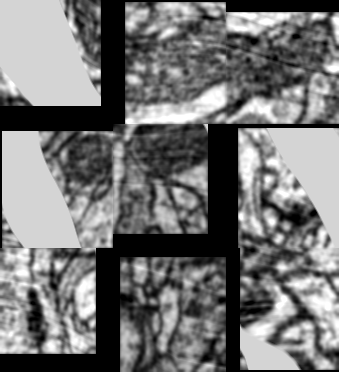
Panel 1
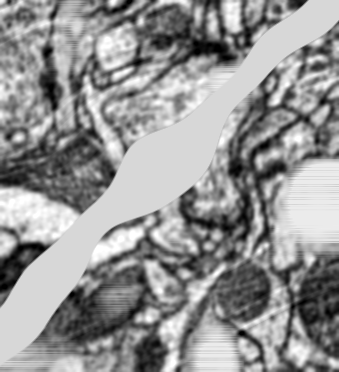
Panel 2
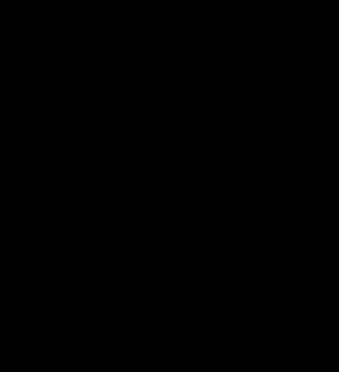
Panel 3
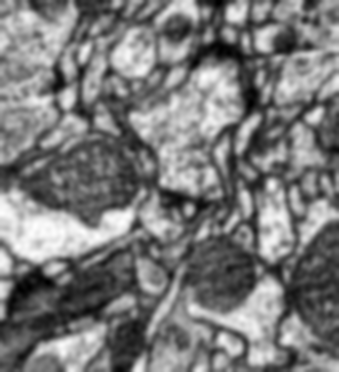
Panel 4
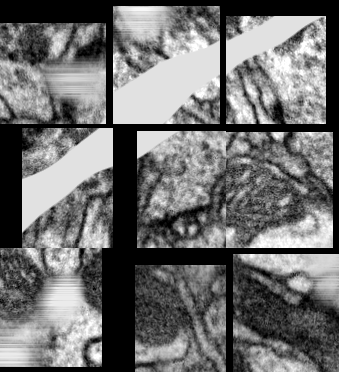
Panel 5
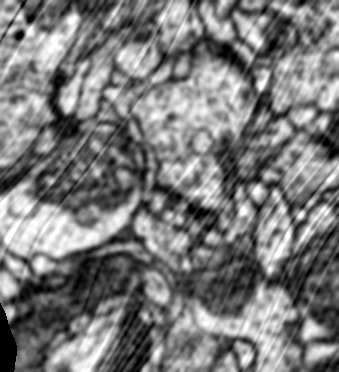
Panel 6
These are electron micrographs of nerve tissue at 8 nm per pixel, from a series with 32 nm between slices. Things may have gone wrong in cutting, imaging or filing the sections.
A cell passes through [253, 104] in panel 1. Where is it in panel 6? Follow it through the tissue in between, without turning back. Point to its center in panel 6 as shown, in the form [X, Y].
[68, 370]

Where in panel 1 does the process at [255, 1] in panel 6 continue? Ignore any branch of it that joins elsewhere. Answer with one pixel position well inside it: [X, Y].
[160, 262]

